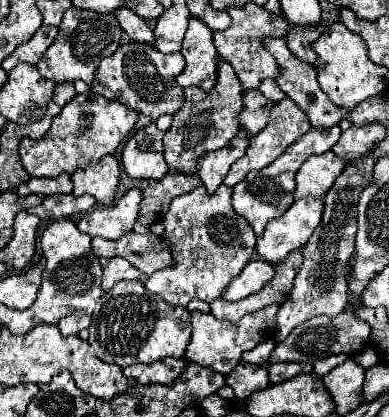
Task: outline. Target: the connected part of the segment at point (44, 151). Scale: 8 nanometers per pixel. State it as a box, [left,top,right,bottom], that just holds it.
[20,95,138,177]

